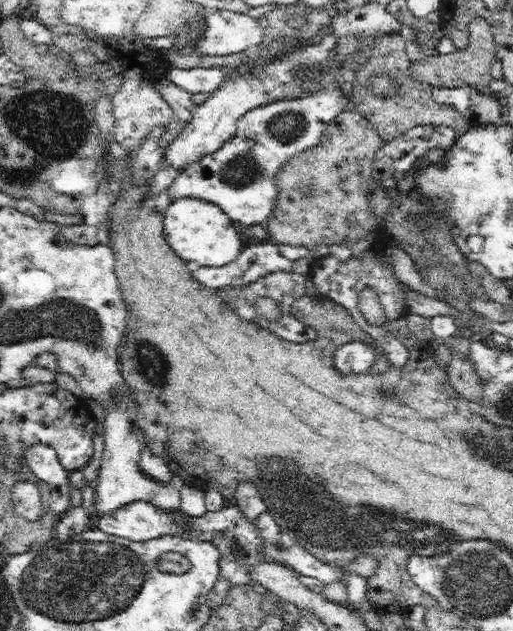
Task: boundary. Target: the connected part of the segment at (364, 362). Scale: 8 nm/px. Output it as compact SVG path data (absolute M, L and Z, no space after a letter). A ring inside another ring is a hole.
M366 341L346 343L334 351L334 366L346 375L364 373L375 360L376 350Z

